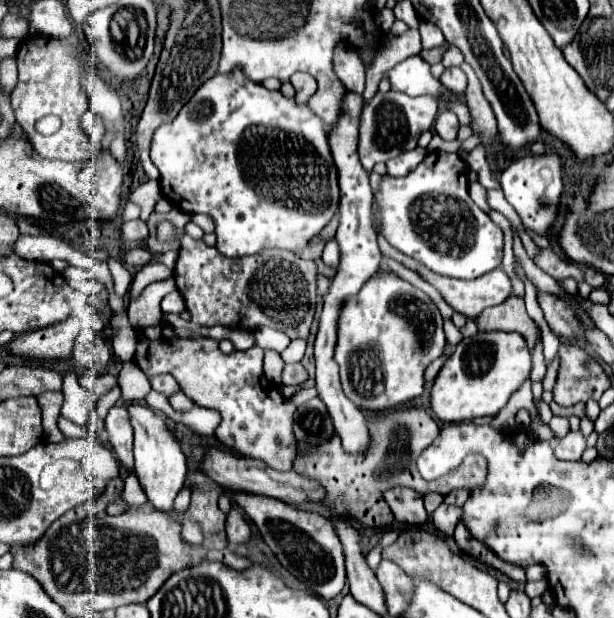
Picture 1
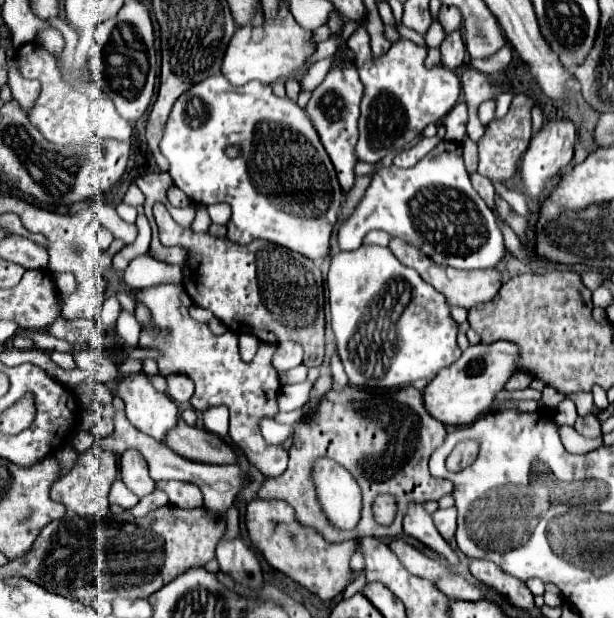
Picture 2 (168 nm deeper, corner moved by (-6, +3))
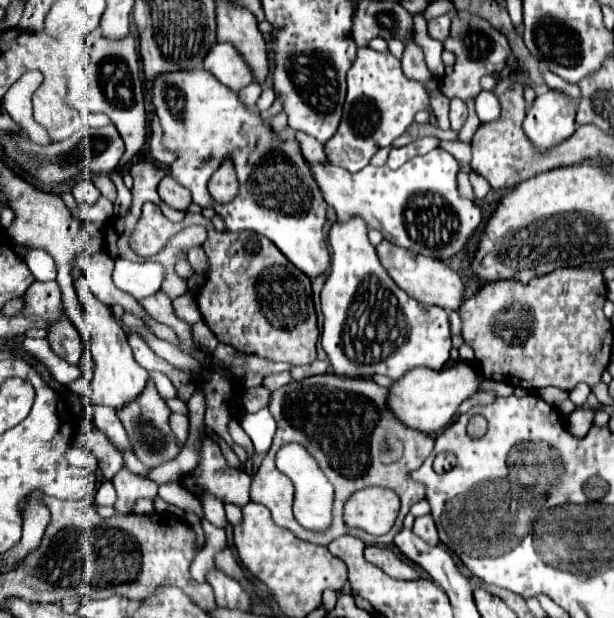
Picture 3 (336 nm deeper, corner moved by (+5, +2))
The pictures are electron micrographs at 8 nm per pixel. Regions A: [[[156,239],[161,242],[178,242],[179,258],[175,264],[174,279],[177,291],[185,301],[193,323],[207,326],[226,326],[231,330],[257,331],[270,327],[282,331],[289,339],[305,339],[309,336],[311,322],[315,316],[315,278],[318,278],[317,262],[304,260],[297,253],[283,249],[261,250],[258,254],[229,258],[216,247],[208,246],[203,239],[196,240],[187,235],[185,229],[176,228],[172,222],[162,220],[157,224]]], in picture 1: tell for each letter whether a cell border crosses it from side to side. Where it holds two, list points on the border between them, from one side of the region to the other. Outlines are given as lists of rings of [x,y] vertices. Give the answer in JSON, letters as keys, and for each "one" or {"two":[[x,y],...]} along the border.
{"A":"one"}

